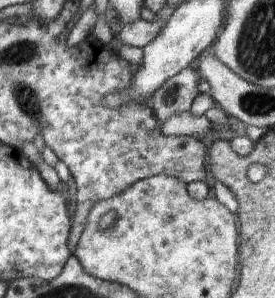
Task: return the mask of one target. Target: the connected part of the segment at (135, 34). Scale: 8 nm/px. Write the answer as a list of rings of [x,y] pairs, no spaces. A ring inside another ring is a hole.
[[[158,16],[152,18],[152,22],[138,19],[132,24],[121,26],[118,36],[114,36],[107,46],[112,48],[112,50],[116,50],[116,53],[122,46],[132,46],[141,49],[143,46],[150,44],[160,34],[160,30],[164,28],[165,24]]]

